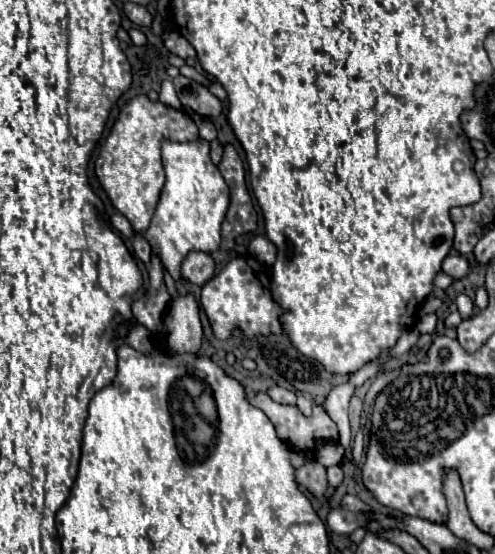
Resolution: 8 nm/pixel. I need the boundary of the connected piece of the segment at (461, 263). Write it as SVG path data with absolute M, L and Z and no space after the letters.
M454 251L454 253L450 253L444 259L442 271L448 273L448 275L452 275L452 277L466 277L470 273L470 261L464 255L460 255L460 253L456 255L456 251Z

